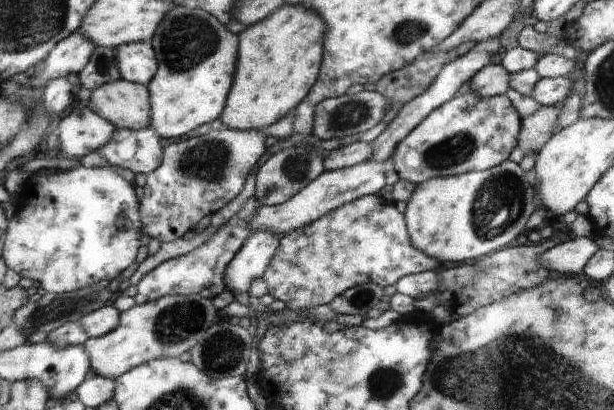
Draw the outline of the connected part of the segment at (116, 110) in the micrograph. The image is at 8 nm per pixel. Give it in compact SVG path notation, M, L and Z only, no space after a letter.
M120 78L107 82L101 87L95 88L90 96L90 102L86 105L98 116L109 120L116 129L146 128L150 124L149 90L143 84L125 81Z

